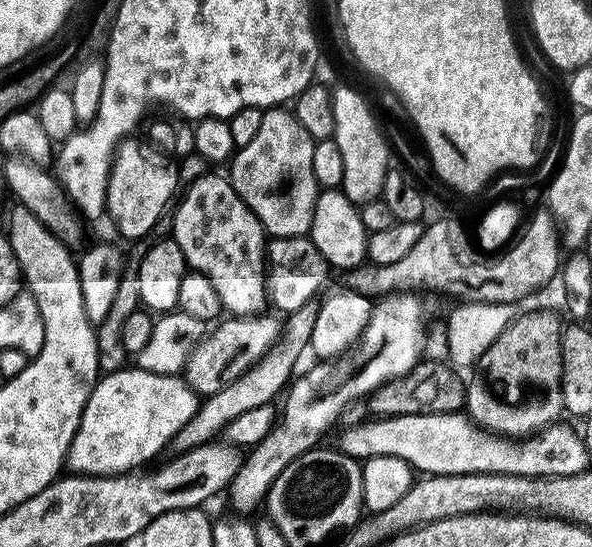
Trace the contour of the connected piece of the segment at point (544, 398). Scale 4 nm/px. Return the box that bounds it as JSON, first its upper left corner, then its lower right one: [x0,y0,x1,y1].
[479,310,563,438]

